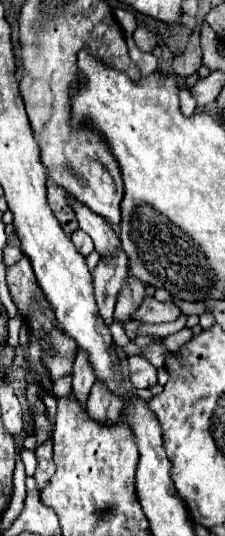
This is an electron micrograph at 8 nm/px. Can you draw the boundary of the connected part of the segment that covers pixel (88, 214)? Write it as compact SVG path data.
M68 195L68 203L70 203L72 211L76 213L80 229L86 231L90 235L90 239L94 241L96 251L100 255L114 255L120 245L120 239L114 233L114 229L106 223L106 219L96 215L92 209L84 207L84 203L78 203L76 199L72 199L72 195Z

